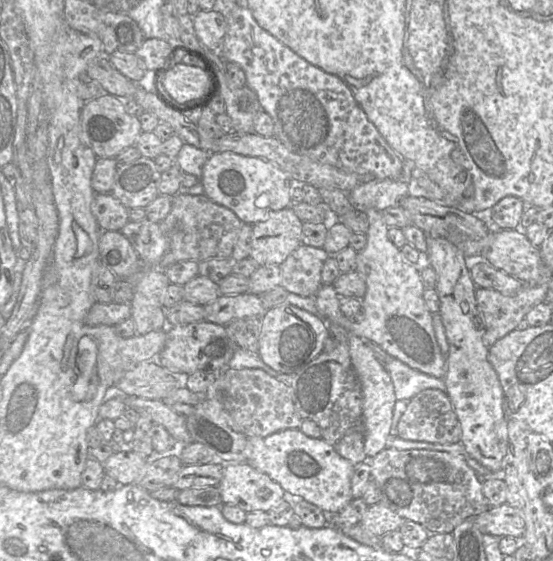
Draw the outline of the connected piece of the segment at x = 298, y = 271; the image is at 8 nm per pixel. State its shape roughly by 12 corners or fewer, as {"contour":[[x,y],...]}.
{"contour":[[301,245],[279,265],[280,286],[315,297],[330,256]]}

